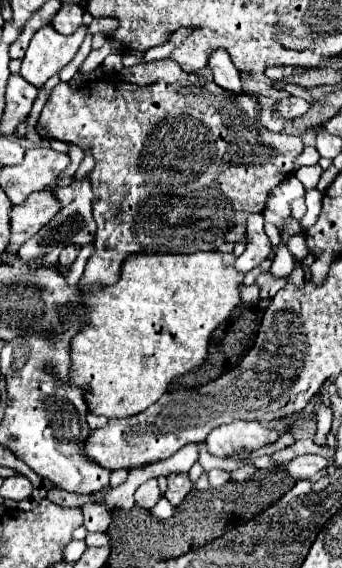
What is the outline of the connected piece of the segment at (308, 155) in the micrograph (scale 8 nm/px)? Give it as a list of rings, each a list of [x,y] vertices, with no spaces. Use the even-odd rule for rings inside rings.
[[[304,147],[303,152],[295,161],[295,170],[293,170],[293,175],[301,166],[310,166],[317,164],[320,158],[321,156],[319,155],[315,147]]]

